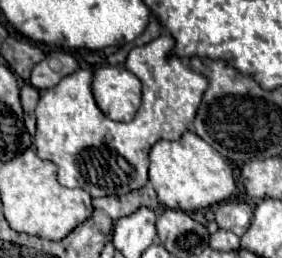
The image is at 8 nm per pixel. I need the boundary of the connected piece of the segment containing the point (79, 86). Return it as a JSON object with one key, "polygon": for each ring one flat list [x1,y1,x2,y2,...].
{"polygon":[[161,34,153,42,133,48,127,56,127,70,133,72,143,82,143,100,137,116,131,122,115,122,107,118,95,104,91,94,91,70,75,70,65,76,57,86,41,92,41,100,37,104,37,134,35,134,35,150,43,160,51,160,57,166,59,184,67,188,83,188,91,198,103,198,111,194,127,194,131,190,143,188,147,184,147,168,149,168,149,148,157,140,179,140,193,126,195,112,199,108,201,96,207,88,207,78,185,68,179,58,169,58,169,48,173,48,173,40,169,34]]}

